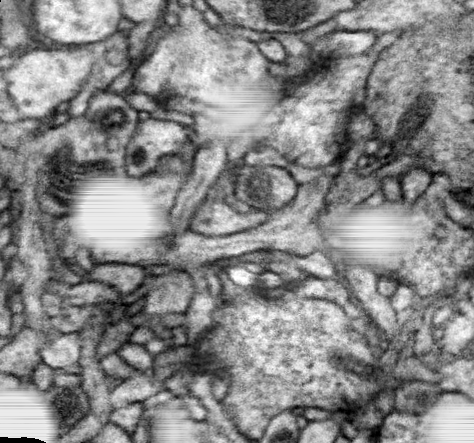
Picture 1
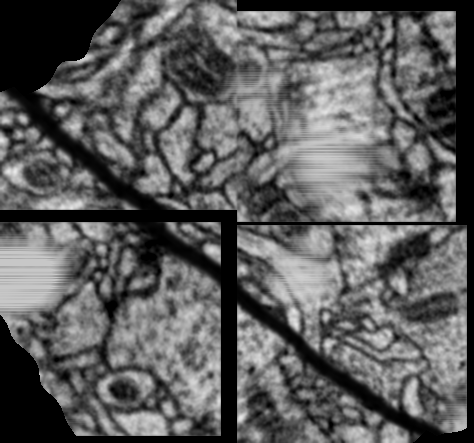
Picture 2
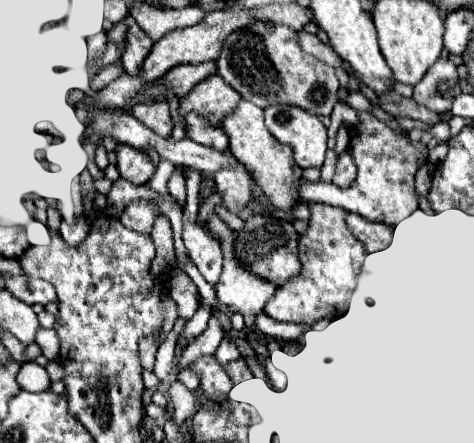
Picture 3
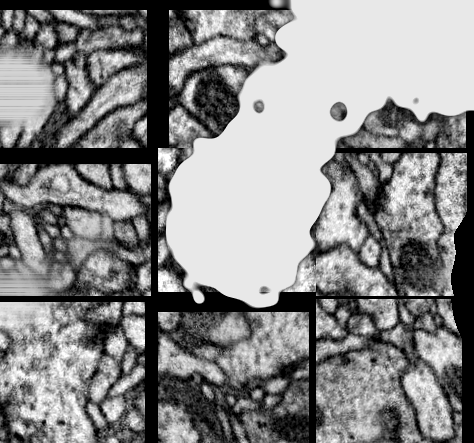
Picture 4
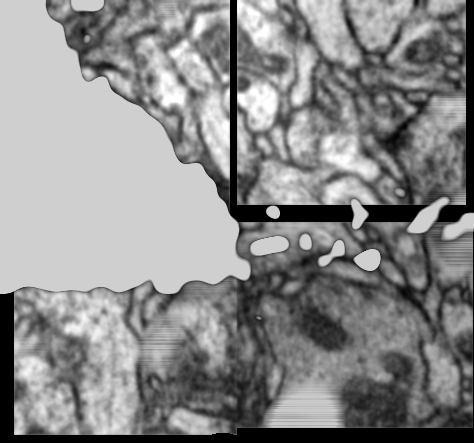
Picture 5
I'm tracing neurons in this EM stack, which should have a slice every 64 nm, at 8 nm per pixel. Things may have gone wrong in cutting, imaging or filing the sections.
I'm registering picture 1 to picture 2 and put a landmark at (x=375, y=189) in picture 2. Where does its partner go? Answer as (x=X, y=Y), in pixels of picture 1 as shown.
(x=295, y=100)

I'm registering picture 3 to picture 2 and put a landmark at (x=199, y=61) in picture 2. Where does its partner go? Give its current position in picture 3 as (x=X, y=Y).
(x=252, y=58)

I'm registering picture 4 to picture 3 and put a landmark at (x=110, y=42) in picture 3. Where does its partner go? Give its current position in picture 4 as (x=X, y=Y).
(x=59, y=91)

